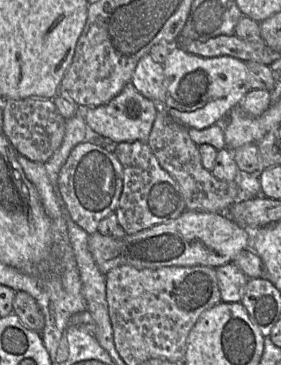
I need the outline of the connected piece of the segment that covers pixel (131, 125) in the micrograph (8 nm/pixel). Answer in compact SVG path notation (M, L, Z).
M128 83L108 103L83 109L83 116L90 133L99 137L105 144L133 141L148 143L158 108L160 107L156 103L137 91L132 83Z

